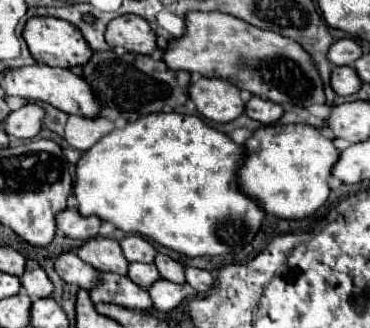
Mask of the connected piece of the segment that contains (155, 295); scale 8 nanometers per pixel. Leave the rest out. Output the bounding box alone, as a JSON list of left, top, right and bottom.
[148,278,196,312]

